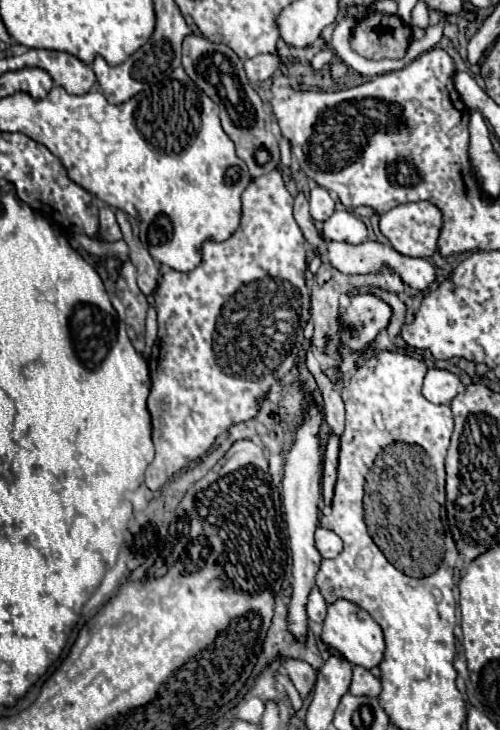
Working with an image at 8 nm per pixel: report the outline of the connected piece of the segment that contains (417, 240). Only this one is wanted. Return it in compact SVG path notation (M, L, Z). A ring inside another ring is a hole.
M429 202L401 204L401 206L381 214L379 228L397 252L401 252L405 256L425 258L437 250L437 238L439 238L439 230L441 230L441 212Z

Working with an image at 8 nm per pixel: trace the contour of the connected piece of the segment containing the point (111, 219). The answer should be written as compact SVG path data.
M103 206L99 210L99 222L101 222L101 240L105 242L115 242L121 238L121 230L119 230L119 224L115 220L115 214L109 206Z

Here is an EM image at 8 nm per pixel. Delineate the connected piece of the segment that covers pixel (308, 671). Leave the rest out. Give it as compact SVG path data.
M283 660L283 666L289 672L291 682L295 684L295 688L299 690L301 698L307 698L311 694L311 690L315 688L315 680L317 680L317 672L301 660Z

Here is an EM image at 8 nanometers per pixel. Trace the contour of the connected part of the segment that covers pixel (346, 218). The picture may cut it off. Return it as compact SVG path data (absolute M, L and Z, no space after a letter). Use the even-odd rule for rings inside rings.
M349 210L335 212L329 220L323 222L321 232L329 240L339 240L339 242L349 242L349 244L363 244L369 238L369 232L363 220L351 214Z

